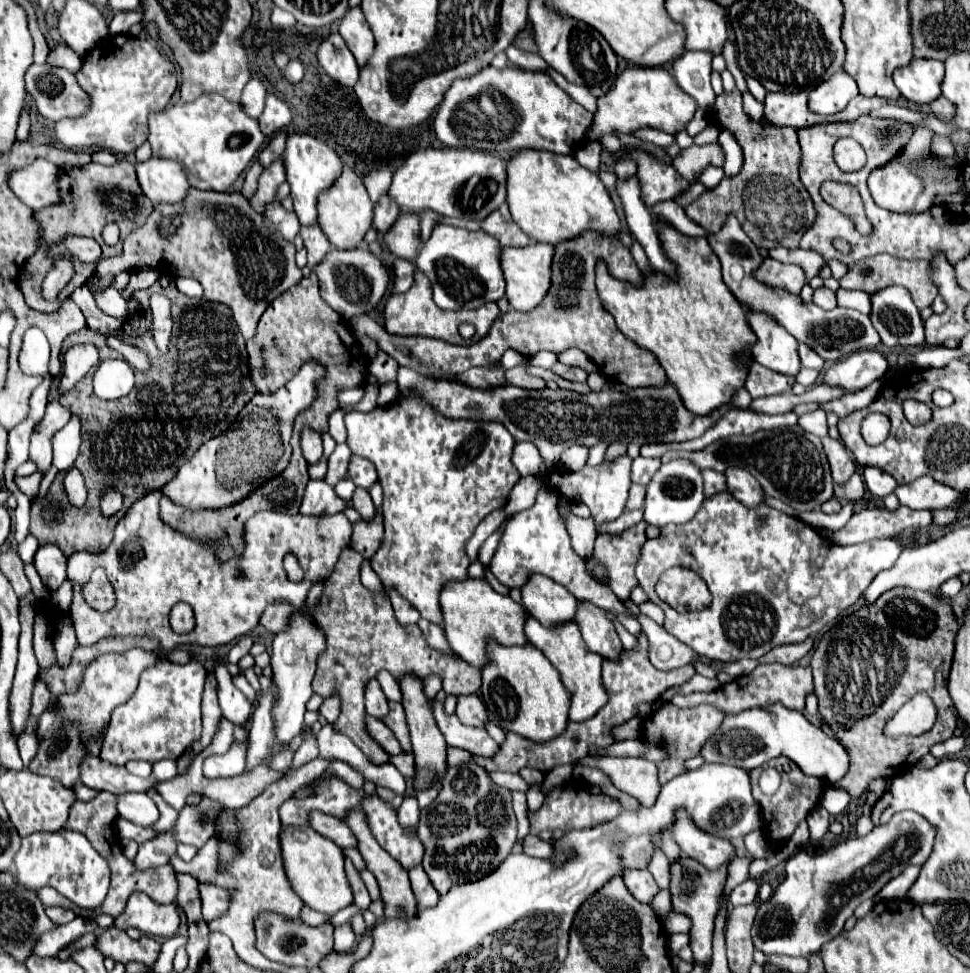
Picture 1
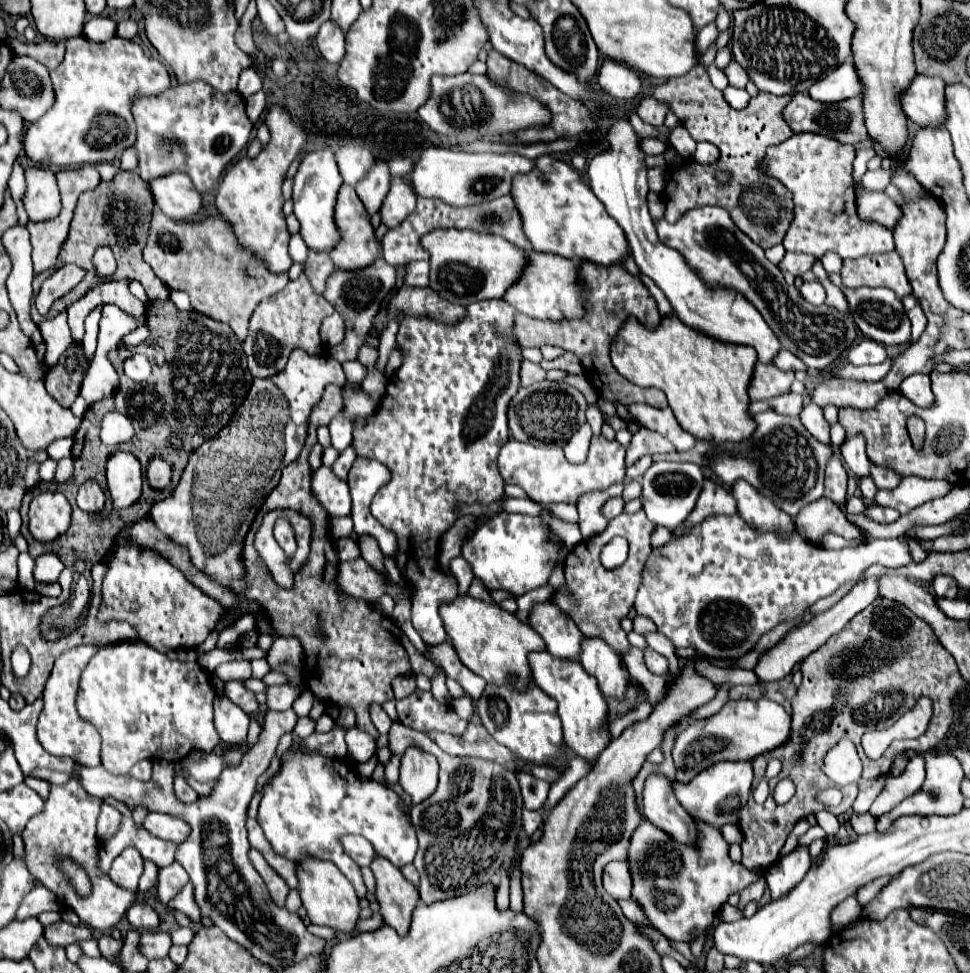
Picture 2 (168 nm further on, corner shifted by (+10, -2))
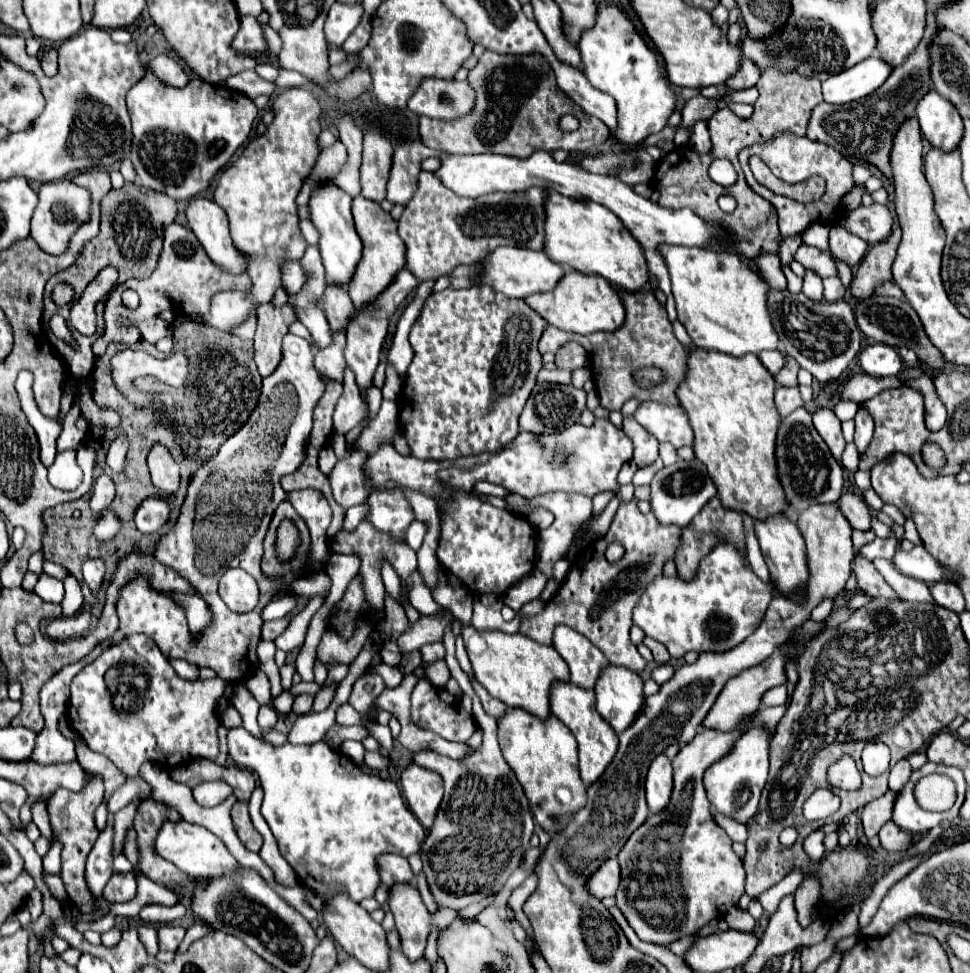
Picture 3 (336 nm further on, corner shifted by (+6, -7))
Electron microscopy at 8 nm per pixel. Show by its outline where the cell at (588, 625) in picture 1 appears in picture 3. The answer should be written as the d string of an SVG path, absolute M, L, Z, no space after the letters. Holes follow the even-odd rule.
M607 665L603 669L603 677L599 677L595 685L595 695L597 695L597 711L599 715L617 731L625 731L635 717L641 713L643 707L643 679L637 673L631 673L629 669L619 669L619 665Z

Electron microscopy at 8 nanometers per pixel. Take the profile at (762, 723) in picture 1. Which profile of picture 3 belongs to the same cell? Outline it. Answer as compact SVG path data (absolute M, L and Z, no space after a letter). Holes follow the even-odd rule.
M761 707L755 717L743 717L733 733L703 729L679 749L673 759L673 795L669 807L663 813L651 815L619 853L623 879L615 899L641 941L669 945L685 935L693 935L709 921L727 913L727 907L737 905L745 893L743 863L733 853L727 833L713 819L707 797L703 797L703 773L715 761L721 761L725 753L731 753L731 745L747 729L763 727L773 733L785 711L785 707ZM651 903L669 903L671 915L663 915L661 909L661 915L647 915L647 905Z

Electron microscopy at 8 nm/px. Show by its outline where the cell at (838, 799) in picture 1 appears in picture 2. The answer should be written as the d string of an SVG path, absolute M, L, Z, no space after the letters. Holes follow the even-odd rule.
M819 812L819 814L815 814L817 816L817 822L819 822L819 826L823 828L826 832L827 836L833 836L837 834L839 830L839 820L831 814L831 812Z

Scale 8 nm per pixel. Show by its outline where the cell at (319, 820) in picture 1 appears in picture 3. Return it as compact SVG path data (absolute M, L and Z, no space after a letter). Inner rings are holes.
M391 853L379 855L377 869L379 869L381 883L387 887L391 887L393 883L411 883L413 881L411 867L409 867L407 859L401 855L391 855Z

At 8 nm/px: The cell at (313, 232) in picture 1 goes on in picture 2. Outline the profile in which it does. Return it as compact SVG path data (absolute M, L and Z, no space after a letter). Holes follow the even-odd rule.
M309 252L309 258L305 262L305 274L315 290L317 296L323 296L325 292L325 284L329 280L329 276L335 272L335 266L331 264L329 254L315 254Z

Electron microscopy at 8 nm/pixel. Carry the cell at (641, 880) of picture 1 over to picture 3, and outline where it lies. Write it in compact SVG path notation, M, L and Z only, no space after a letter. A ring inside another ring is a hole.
M613 859L613 861L605 861L599 867L599 871L591 877L587 887L589 887L589 893L593 893L599 899L615 897L619 889L619 881L621 881L621 869L619 869L617 859Z

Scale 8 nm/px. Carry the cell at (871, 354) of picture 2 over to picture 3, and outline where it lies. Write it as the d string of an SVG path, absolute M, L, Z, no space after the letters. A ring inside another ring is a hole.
M883 343L867 345L859 353L859 363L867 375L873 377L887 377L897 375L901 369L901 357L893 347L887 347Z

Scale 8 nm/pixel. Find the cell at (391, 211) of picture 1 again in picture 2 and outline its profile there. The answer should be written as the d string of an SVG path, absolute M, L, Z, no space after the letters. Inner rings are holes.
M377 158L375 164L363 176L363 180L357 182L355 190L369 214L375 214L381 208L389 192L389 182L391 182L391 174L389 174L387 160L381 160L381 158Z

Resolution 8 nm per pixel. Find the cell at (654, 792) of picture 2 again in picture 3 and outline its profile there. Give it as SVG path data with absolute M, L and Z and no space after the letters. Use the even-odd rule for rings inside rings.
M659 755L647 773L647 805L651 813L661 813L669 801L671 801L671 789L673 789L673 769L671 761L665 755Z

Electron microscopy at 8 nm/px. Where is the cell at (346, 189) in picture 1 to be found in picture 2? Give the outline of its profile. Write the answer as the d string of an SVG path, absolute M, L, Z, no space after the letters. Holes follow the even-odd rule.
M343 184L343 188L339 190L339 200L337 200L337 212L335 212L335 222L339 224L341 236L343 240L339 242L339 248L335 248L335 252L331 252L331 260L335 264L337 270L361 270L371 266L381 252L381 242L375 238L375 228L371 224L371 218L363 206L363 202L359 200L355 188Z

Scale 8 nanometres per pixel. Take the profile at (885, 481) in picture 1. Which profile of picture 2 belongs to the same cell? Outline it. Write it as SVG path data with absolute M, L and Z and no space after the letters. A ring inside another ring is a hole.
M855 434L851 438L847 438L841 444L841 458L847 464L847 468L857 476L869 476L869 468L871 468L871 460L865 454L865 436L863 434Z

